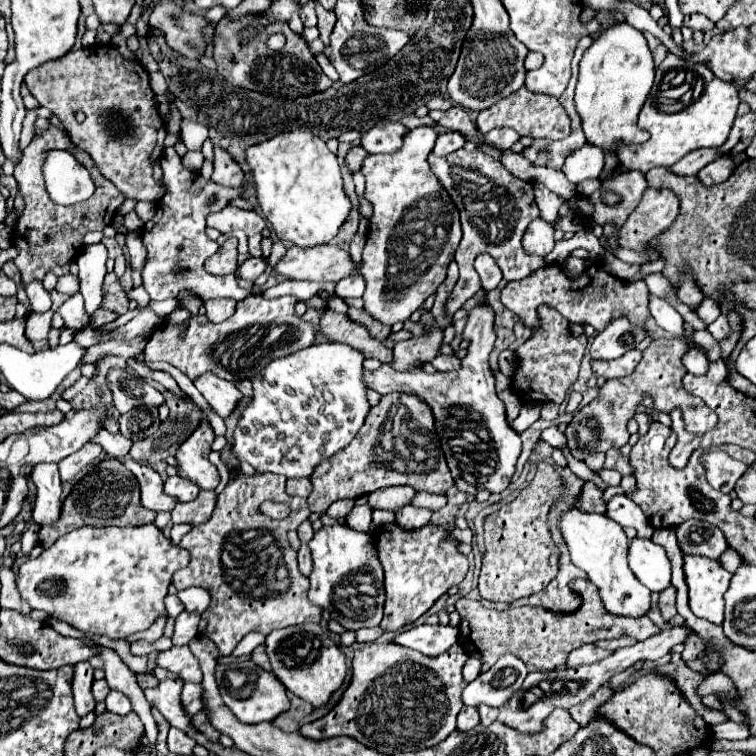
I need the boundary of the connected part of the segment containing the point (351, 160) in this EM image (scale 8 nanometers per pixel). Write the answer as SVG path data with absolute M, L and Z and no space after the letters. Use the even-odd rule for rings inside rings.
M353 147L353 149L347 153L347 165L349 165L351 173L355 173L355 171L361 169L361 163L363 163L365 157L367 157L367 151L363 151L363 147Z

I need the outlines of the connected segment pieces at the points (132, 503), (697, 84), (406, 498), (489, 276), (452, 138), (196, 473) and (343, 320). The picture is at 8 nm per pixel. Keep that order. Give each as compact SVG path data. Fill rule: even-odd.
M103 459L101 461L101 471L95 471L93 475L79 481L73 487L73 491L67 495L67 499L63 501L63 511L61 511L59 523L55 523L51 527L41 527L39 541L45 549L49 549L59 537L63 537L69 531L79 529L83 525L91 525L91 527L107 527L107 525L139 527L139 525L153 523L155 517L157 517L157 513L147 511L141 505L139 483L131 475L131 471L127 471L127 467L119 459Z
M673 53L661 63L655 75L655 87L639 115L639 127L651 133L651 139L635 147L619 147L619 163L627 169L647 173L653 167L671 167L687 153L701 147L721 147L737 117L741 99L733 83L717 79L707 67L681 61Z
M389 487L389 489L379 489L369 495L369 505L373 509L389 509L397 513L401 507L409 505L415 495L415 489L411 487Z
M485 253L479 255L475 259L475 269L477 269L479 277L481 277L481 283L483 283L485 291L495 289L499 285L499 281L503 279L501 269L499 269L499 265L495 263L495 259L491 255L485 255Z
M451 131L451 133L445 133L445 135L439 135L437 137L435 147L433 147L433 153L435 155L449 155L449 153L461 149L463 145L465 145L465 139L459 133Z
M203 423L203 427L197 427L197 431L175 453L177 475L189 479L201 489L215 489L219 485L219 471L207 459L213 439L215 435L211 425Z
M325 309L323 317L321 317L321 331L327 335L329 341L341 341L351 347L355 345L355 349L363 351L365 357L373 357L387 365L393 361L393 351L387 349L383 345L383 341L373 339L363 325L353 323L347 315Z

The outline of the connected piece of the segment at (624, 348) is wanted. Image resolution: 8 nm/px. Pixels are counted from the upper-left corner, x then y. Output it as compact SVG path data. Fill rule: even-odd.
M617 317L595 335L589 351L593 359L611 361L625 355L629 349L635 349L647 335L647 327L633 325L627 317Z

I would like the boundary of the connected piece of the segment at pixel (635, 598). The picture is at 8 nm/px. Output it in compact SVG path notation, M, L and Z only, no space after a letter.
M573 509L561 519L561 533L569 545L571 561L581 567L589 581L599 589L603 607L611 615L619 617L643 617L651 611L651 591L631 573L627 563L629 539L619 523L605 515L583 513L581 509Z

